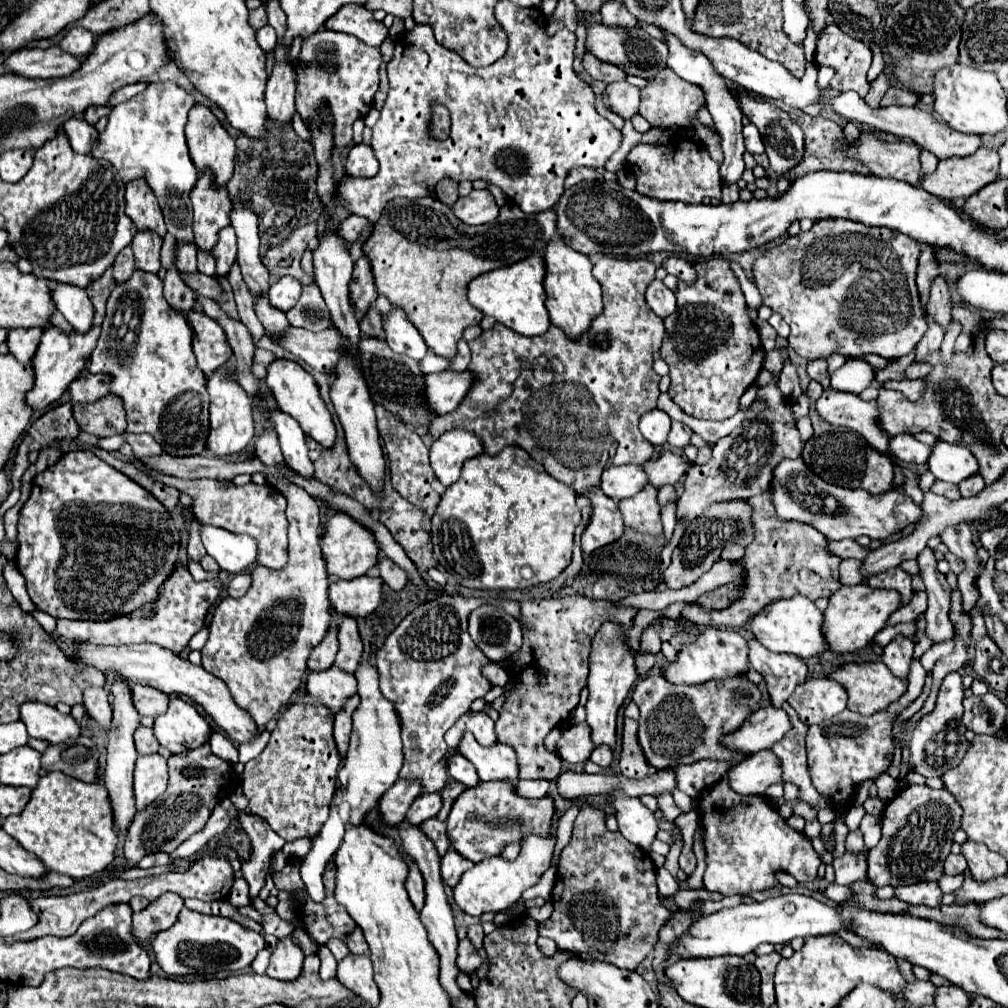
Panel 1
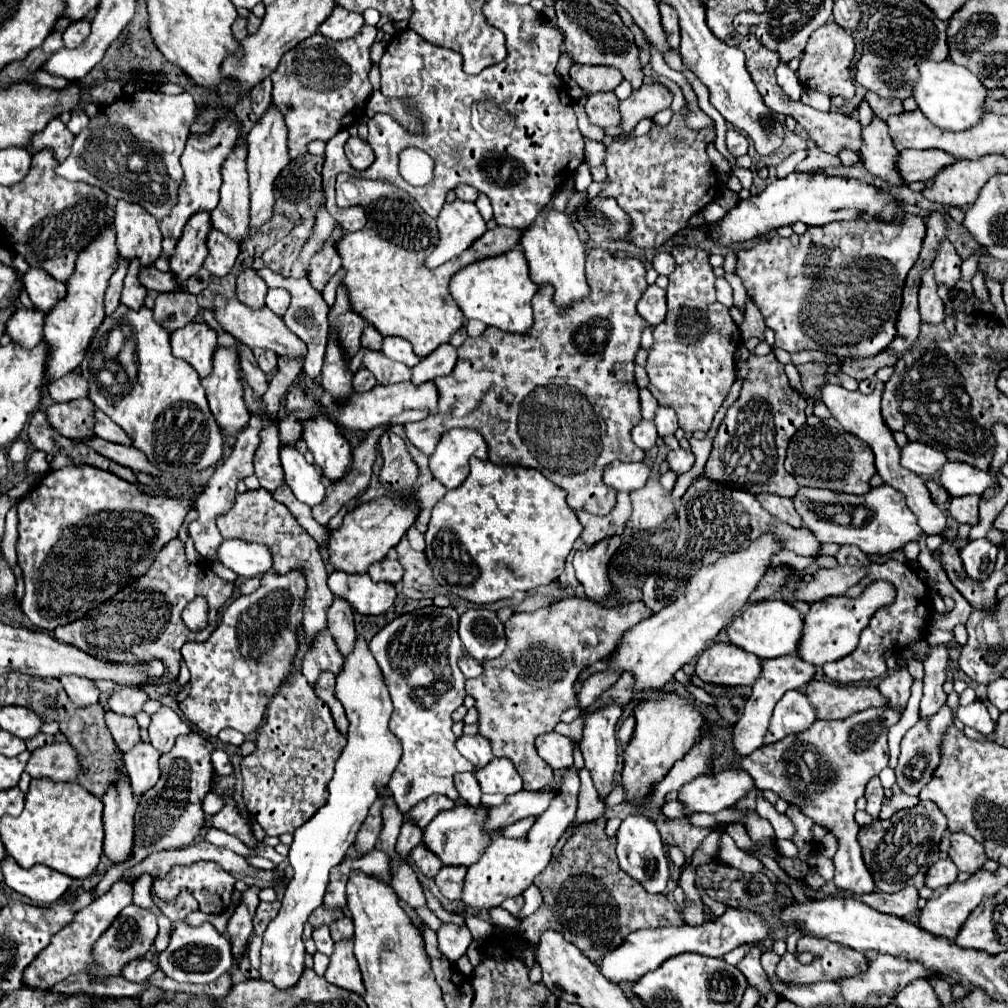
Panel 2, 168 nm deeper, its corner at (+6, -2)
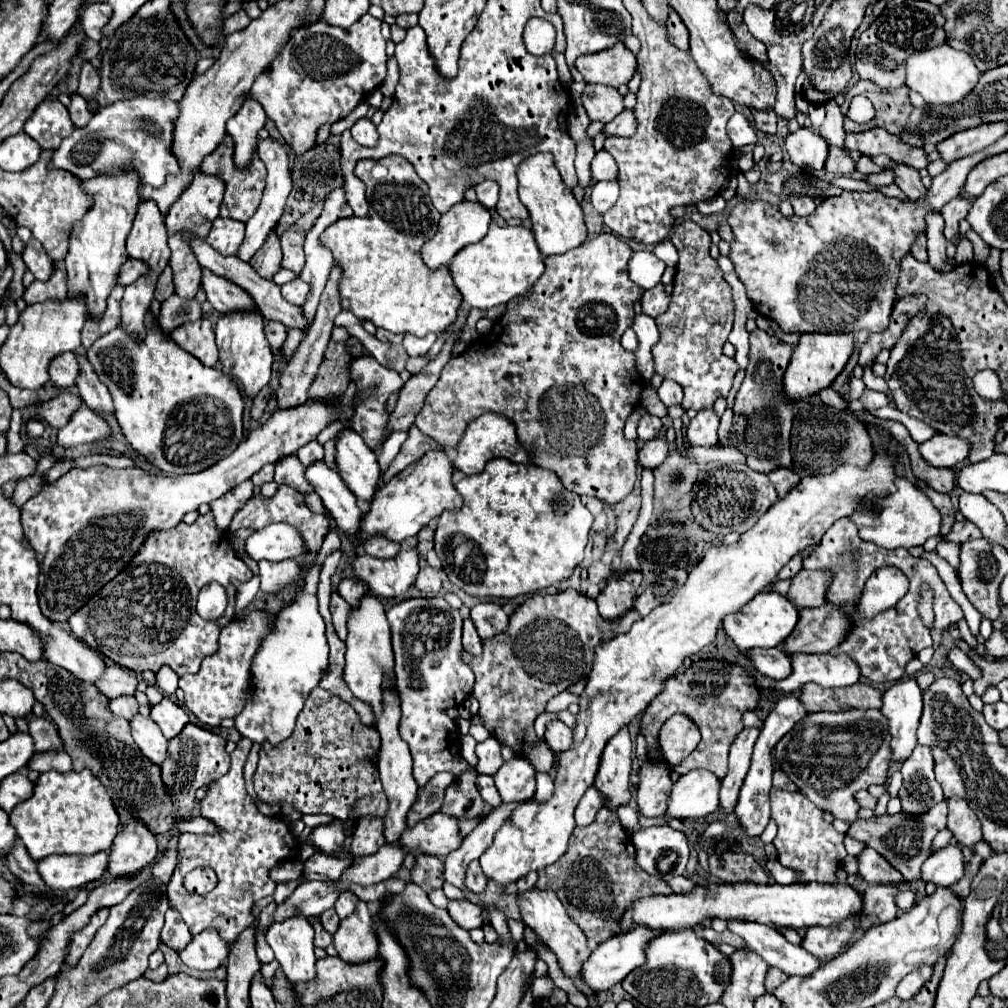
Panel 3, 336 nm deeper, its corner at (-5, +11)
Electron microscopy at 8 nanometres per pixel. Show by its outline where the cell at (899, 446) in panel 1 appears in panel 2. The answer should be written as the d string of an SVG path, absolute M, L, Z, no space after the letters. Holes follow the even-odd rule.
M908 442L902 448L902 466L916 472L918 476L932 476L946 462L948 458L940 450L932 446L924 446L922 442Z

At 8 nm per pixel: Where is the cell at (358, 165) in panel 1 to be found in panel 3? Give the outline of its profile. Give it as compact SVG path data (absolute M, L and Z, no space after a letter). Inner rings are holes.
M367 117L359 119L359 121L351 127L351 133L353 133L353 139L355 139L359 145L363 145L363 147L375 147L375 145L377 145L377 139L379 139L377 127L375 127L373 121L367 119Z

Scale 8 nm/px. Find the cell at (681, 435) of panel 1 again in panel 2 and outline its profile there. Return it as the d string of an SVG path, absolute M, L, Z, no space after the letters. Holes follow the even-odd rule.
M660 406L656 410L656 416L654 416L654 424L658 428L658 434L664 436L664 434L674 434L678 430L678 422L676 422L676 412L668 406Z

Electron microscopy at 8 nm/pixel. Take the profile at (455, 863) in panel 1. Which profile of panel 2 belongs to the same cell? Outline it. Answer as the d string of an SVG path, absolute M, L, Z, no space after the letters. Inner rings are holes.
M444 866L436 876L436 886L448 900L460 900L466 866Z

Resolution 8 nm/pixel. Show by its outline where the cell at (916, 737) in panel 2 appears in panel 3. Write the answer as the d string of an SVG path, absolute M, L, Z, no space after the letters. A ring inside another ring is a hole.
M917 745L903 763L903 787L899 789L899 797L905 813L925 813L931 805L945 799L943 789L935 779L933 765L933 753L925 745Z

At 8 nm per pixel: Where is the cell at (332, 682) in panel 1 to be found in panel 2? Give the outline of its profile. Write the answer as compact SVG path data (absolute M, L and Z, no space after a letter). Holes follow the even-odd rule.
M320 630L316 632L312 644L308 646L304 660L302 660L302 674L308 678L310 684L316 682L316 678L322 672L340 672L344 658L332 638L332 634L328 630Z

